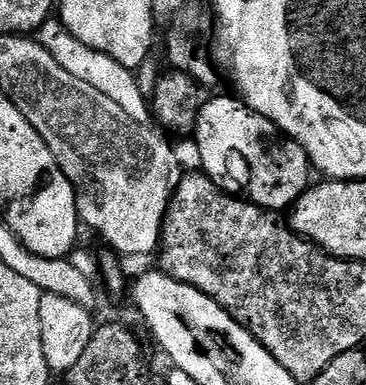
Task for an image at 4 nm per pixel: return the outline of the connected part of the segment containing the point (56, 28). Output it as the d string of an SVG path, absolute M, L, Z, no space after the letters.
M51 18L45 22L43 27L38 29L37 40L48 53L63 67L63 70L70 71L71 76L90 83L95 90L102 91L107 98L118 103L126 111L127 116L138 124L138 127L150 127L152 125L152 109L148 102L146 93L140 85L136 75L128 68L119 65L111 57L93 51L85 46L77 38L70 34L58 19Z

